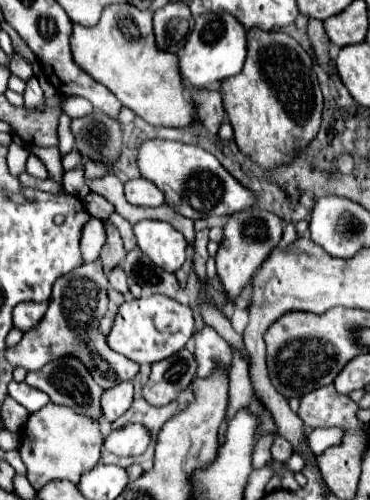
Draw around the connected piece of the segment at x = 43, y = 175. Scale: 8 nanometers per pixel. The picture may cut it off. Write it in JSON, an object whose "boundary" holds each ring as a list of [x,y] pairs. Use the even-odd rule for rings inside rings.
{"boundary":[[[33,153],[27,159],[27,173],[37,179],[47,179],[47,169],[45,169],[43,161],[39,161],[39,157],[35,157]]]}

